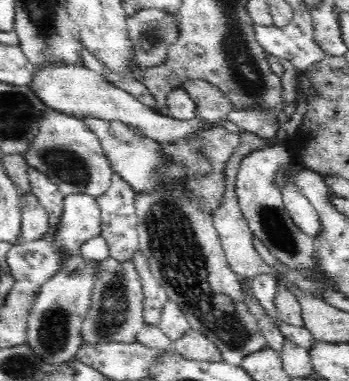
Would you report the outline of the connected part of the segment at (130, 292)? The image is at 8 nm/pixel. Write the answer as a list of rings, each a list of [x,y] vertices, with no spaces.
[[[114,255],[97,261],[93,274],[92,294],[90,294],[89,311],[83,320],[82,338],[88,343],[125,342],[136,340],[136,334],[145,326],[143,308],[145,302],[144,283],[140,271],[132,257],[118,261]]]

